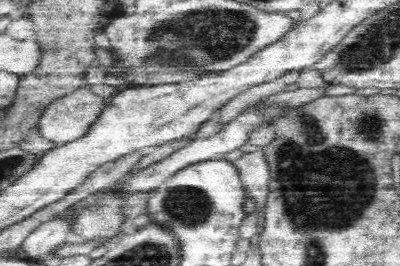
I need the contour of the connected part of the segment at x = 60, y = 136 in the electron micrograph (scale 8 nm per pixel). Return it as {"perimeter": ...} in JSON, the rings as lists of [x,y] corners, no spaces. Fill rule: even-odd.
{"perimeter":[[[86,86],[53,100],[42,111],[36,130],[40,136],[62,146],[82,138],[98,120],[108,100]]]}

